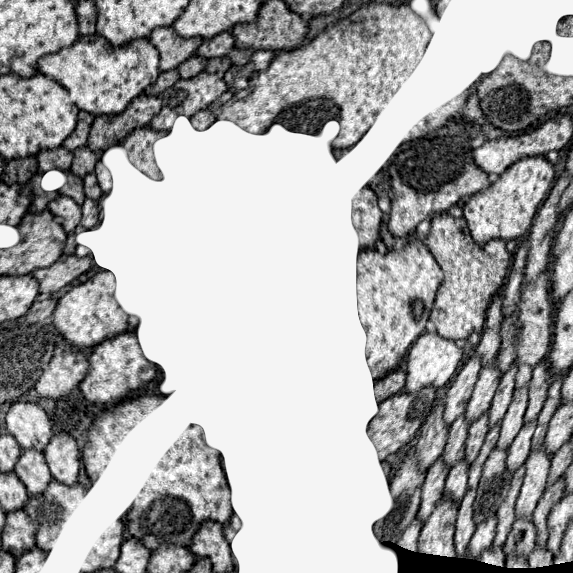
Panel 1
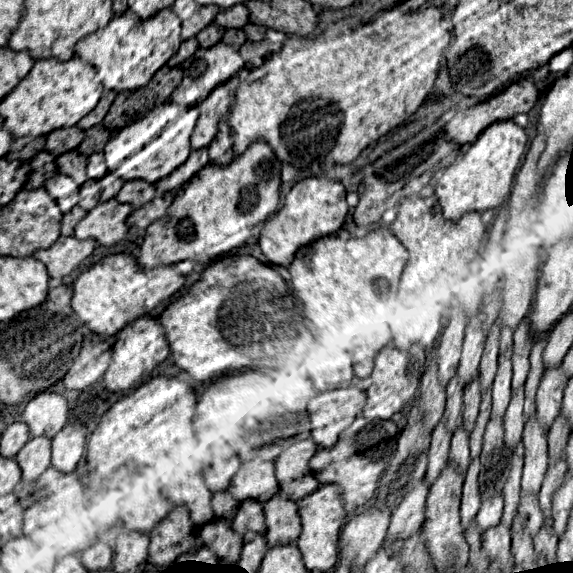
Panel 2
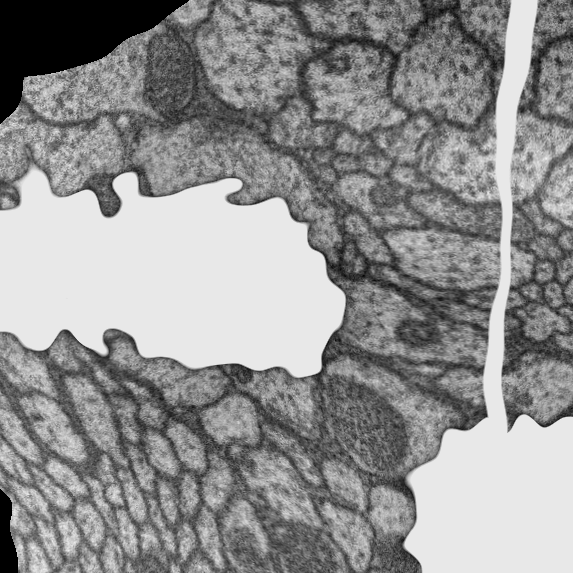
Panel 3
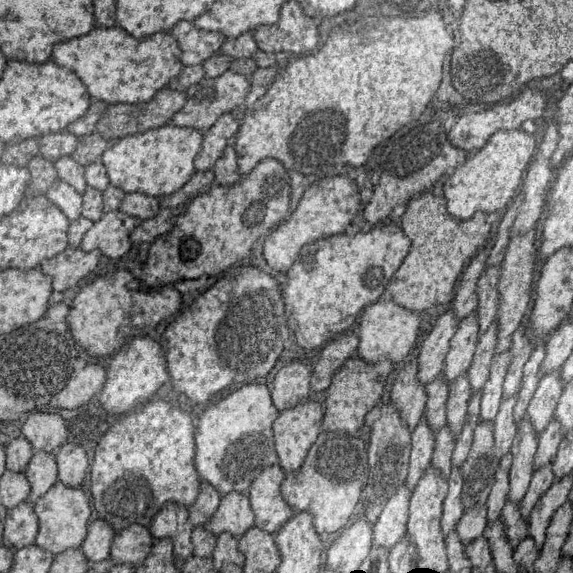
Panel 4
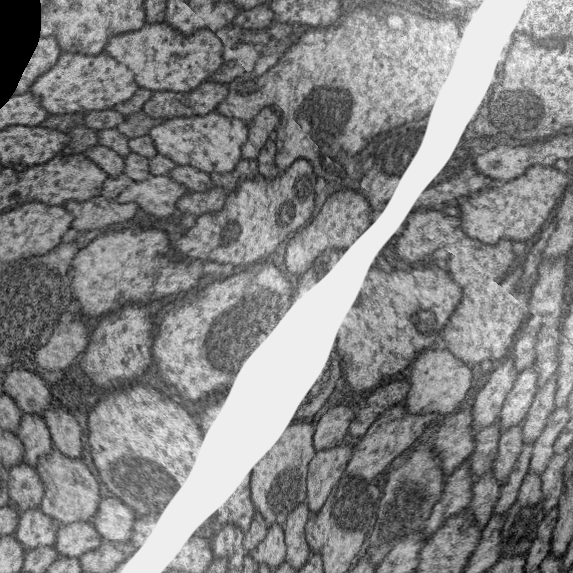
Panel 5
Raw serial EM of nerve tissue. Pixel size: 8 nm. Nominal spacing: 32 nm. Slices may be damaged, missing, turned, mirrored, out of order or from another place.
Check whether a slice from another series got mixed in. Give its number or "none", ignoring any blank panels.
none

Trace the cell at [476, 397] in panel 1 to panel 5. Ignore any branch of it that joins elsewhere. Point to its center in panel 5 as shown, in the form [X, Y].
[518, 403]

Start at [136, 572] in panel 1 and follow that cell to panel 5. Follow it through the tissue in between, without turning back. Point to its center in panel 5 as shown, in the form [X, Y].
[113, 524]

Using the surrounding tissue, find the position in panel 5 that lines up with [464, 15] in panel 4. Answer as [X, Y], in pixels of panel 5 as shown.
[512, 55]

